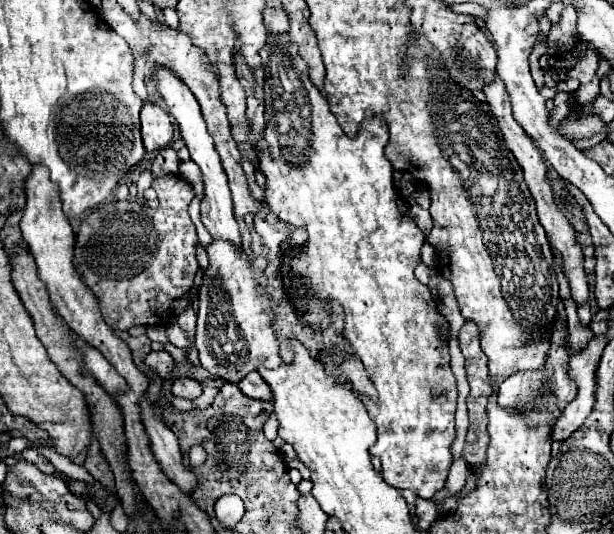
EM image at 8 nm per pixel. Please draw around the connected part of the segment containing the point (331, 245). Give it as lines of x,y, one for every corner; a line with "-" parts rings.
268,35
266,45
260,49
260,57
262,57
262,69
264,69
264,117
266,117
266,127
264,127
264,139
268,145
266,157
260,159
260,171
266,177
266,203
270,207
270,211
282,219
284,223
296,225
296,227
306,227
308,231
308,243
304,247
302,253
284,253
284,265
282,265
282,281
286,283
286,293
290,297
290,301
294,301
294,307
302,313
302,317
306,319
304,323
308,323
310,327
316,329
316,325
320,325
322,321
328,323
328,303
330,301
338,301
344,309
344,339
354,347
356,355
360,357
360,361
366,367
368,379
372,381
372,385
378,389
380,399
378,403
360,397
368,409
370,419
376,423
376,431
378,431
378,441
372,447
372,455
380,457
382,461
382,477
384,481
394,487
394,489
410,489
414,491
418,497
422,499
432,499
436,491
440,491
446,483
450,465
452,465
452,455
450,455
450,445
456,437
456,429
454,429
454,411
456,411
456,379
452,375
450,369
450,355
448,355
448,347
440,341
438,337
438,325
446,325
444,315
440,315
436,301
430,295
430,289
426,285
422,285
416,277
414,277
414,269
420,263
420,247
424,245
426,237
422,235
422,231
416,227
416,223
410,217
410,207
406,203
406,199
402,195
398,195
394,181
392,181
392,165
390,161
384,157
384,147
388,143
388,127
386,121
380,117
372,117
366,119
360,125
360,131
354,139
350,139
342,127
336,123
336,117
330,113
328,109
328,101
322,95
322,91
318,87
312,85
310,81
310,69
306,65
306,61
300,57
298,53
298,45
290,43
288,35

